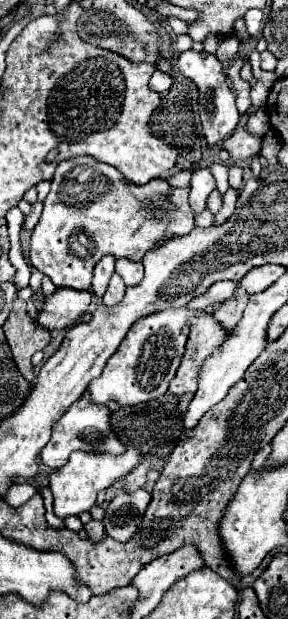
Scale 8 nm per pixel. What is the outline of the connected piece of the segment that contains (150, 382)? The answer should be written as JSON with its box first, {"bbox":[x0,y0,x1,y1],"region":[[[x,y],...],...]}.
{"bbox":[88,307,202,405],"region":[[[180,307],[138,319],[126,333],[126,339],[120,343],[116,353],[108,359],[102,375],[90,381],[88,389],[92,393],[92,399],[96,403],[116,401],[120,405],[138,405],[166,393],[184,355],[184,345],[188,339],[186,319],[190,319],[192,315],[202,315],[202,311]]]}

